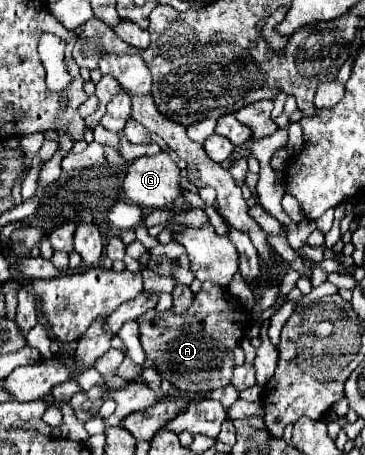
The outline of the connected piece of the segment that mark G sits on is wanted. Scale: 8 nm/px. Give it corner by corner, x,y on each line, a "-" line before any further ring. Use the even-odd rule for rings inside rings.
166,155
138,157
124,175
126,197
144,209
162,209
180,197
180,169

